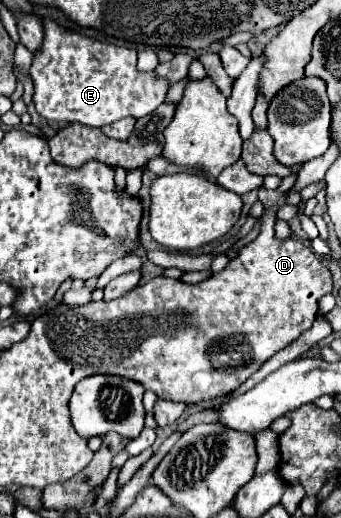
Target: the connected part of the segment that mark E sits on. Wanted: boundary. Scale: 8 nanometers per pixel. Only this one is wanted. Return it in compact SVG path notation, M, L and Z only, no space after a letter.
M44 18L42 26L44 40L40 50L34 52L30 66L34 82L32 104L42 118L50 122L78 122L102 128L120 118L142 118L166 100L170 88L168 82L156 78L156 72L138 72L134 48L88 38L60 26L52 18Z

